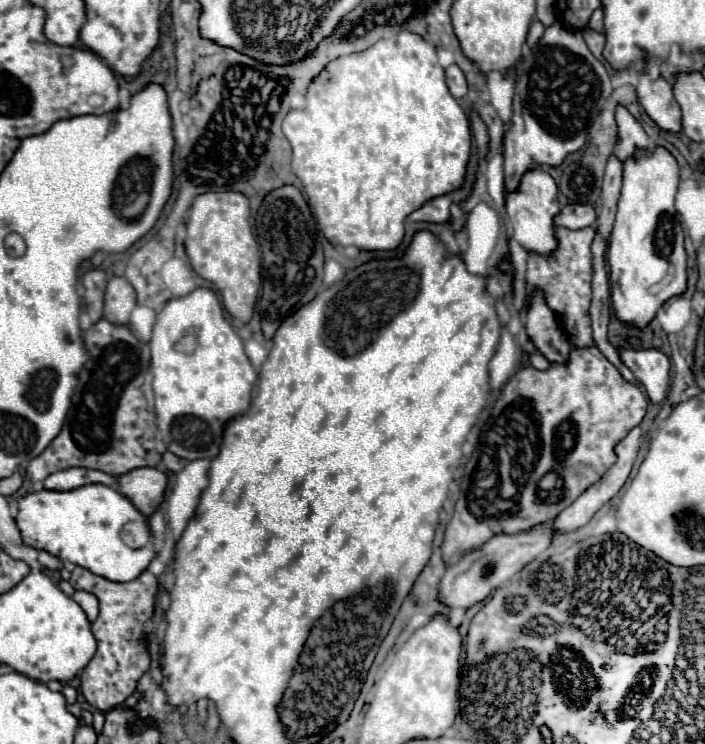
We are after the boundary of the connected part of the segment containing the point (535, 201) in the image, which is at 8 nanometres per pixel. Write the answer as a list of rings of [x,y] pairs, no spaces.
[[[530,170],[524,174],[518,192],[506,196],[506,218],[512,228],[514,240],[528,252],[536,252],[542,256],[552,256],[554,250],[558,248],[558,238],[556,238],[556,222],[554,218],[560,212],[558,204],[558,188],[556,182],[552,180],[550,174],[542,170]]]

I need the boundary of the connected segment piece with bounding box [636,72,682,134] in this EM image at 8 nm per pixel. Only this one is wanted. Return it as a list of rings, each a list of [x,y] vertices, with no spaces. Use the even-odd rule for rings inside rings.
[[[640,74],[640,84],[636,88],[638,100],[644,106],[646,114],[666,132],[682,132],[682,114],[680,106],[674,100],[672,86],[664,80],[658,78],[656,82],[648,80],[648,74]]]

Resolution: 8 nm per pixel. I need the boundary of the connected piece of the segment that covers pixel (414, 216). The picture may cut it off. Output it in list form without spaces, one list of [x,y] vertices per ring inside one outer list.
[[[440,196],[434,198],[432,202],[426,202],[424,208],[416,210],[410,214],[412,222],[450,222],[450,206],[452,206],[452,198],[450,196]]]

